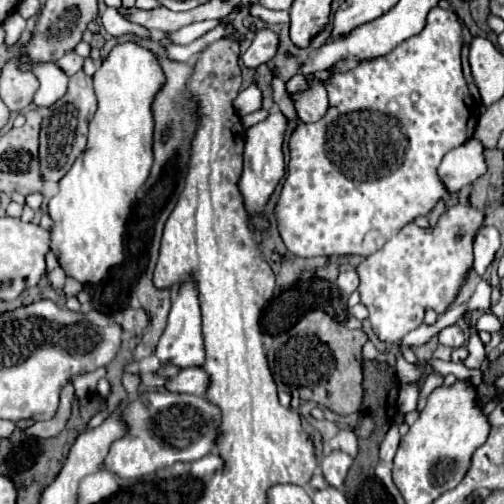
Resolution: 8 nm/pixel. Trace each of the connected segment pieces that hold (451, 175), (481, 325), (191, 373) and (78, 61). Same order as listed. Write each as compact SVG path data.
M476 137L448 151L438 167L438 175L450 191L460 191L486 173L484 147Z
M490 311L482 313L478 319L476 319L476 329L478 331L488 331L488 333L494 333L500 329L500 323L490 323Z
M188 367L182 369L176 377L172 377L166 383L168 391L176 391L176 393L192 393L192 395L204 395L208 389L208 373L202 367Z
M74 51L68 53L68 55L64 55L62 59L58 59L58 65L64 71L80 71L82 69L82 63L84 63L84 59L80 55L76 55Z

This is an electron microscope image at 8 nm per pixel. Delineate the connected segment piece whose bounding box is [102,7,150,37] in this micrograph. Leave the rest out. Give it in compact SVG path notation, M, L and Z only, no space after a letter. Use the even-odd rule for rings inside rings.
M108 7L108 9L104 11L104 15L102 15L102 25L104 25L104 29L106 29L110 35L114 35L114 37L120 37L120 35L124 35L124 33L132 33L132 35L138 35L138 37L148 37L148 35L150 35L144 27L126 21L118 11L114 11L114 9L110 9L110 7Z

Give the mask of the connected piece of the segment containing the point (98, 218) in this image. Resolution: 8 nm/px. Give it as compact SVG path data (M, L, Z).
M134 41L118 43L94 73L98 111L90 121L86 151L60 179L58 193L48 201L48 213L54 219L52 247L66 275L80 283L102 281L108 269L124 259L126 221L154 161L152 103L164 85L166 75L158 55Z

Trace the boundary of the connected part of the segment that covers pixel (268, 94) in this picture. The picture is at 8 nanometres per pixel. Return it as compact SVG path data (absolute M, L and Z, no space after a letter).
M264 63L264 65L260 65L258 69L256 69L256 75L254 75L254 79L256 79L256 83L260 85L260 89L262 89L262 95L264 95L264 109L266 111L270 111L272 107L274 107L274 97L272 97L272 77L274 77L274 71Z

